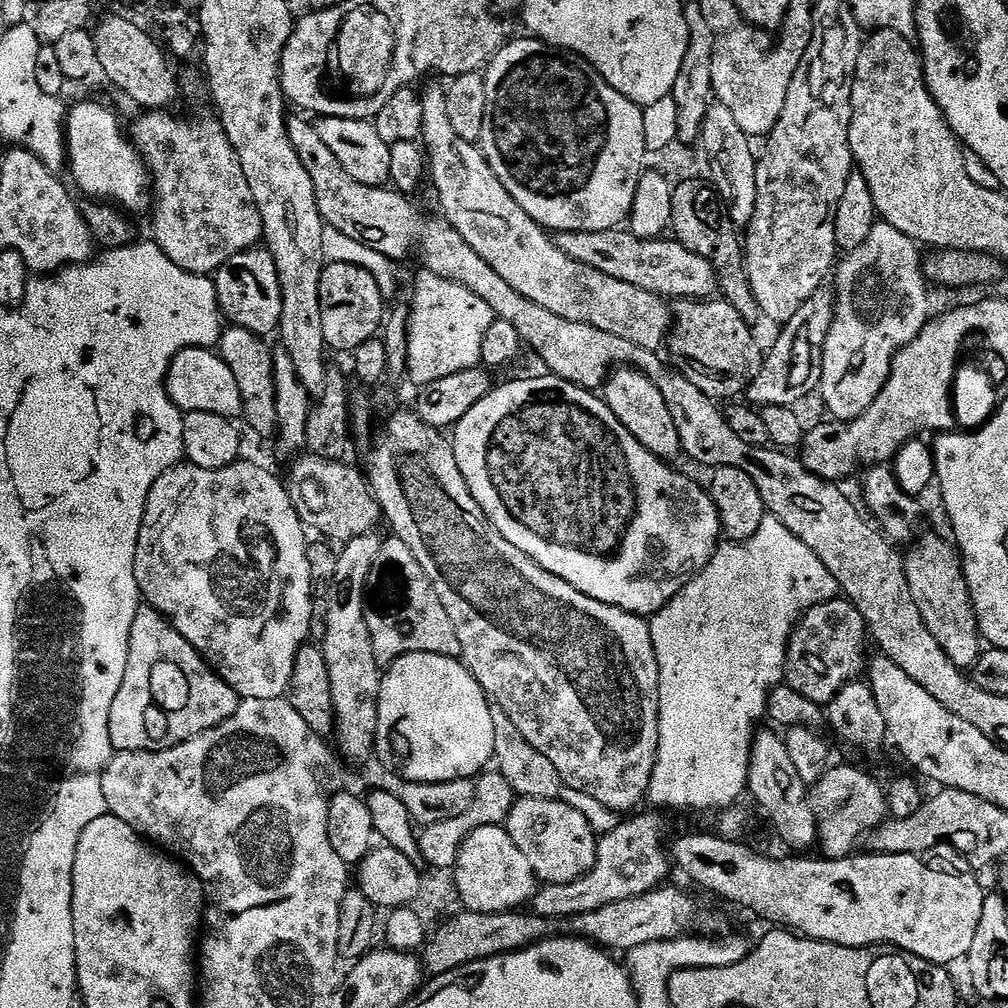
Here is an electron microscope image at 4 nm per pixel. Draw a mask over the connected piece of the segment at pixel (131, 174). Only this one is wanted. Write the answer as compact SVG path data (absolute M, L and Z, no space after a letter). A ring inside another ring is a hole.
M84 100L71 105L66 116L66 164L72 167L76 184L100 202L111 202L125 213L149 211L152 203L150 177L144 160L132 145L131 139L120 129L120 120L104 104Z

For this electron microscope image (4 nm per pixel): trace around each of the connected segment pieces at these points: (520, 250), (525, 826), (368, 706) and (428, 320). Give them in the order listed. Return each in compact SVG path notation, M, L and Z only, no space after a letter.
M442 83L423 89L422 148L426 153L426 172L432 176L436 196L440 199L443 219L448 221L466 242L522 298L530 298L542 310L558 314L570 322L594 326L606 334L626 338L643 348L659 349L670 335L673 323L669 305L650 290L630 286L630 282L618 282L602 270L594 270L589 264L574 262L562 250L558 250L553 237L498 182L498 174L490 170L483 152L476 144L466 142L454 134L454 126L446 111L446 88Z
M525 796L517 799L506 821L514 846L526 854L530 870L534 870L537 881L544 884L569 884L591 872L596 861L598 834L566 801L539 800Z
M373 530L362 534L347 541L339 549L336 557L338 570L334 570L326 588L328 609L323 613L326 618L326 634L322 647L326 670L330 670L330 694L336 711L334 740L340 743L338 752L345 761L363 762L372 758L376 750L382 668L374 658L374 646L370 642L370 630L366 626L364 605L368 575L374 566L374 558L378 558L382 543L382 536L378 533L379 531Z
M417 271L416 289L412 292L412 304L408 314L408 366L407 375L412 375L416 386L434 382L438 378L446 378L446 374L458 374L458 370L470 370L480 364L482 354L482 337L490 330L493 314L490 306L478 298L466 286L458 282L450 282L446 278L438 278L433 272Z

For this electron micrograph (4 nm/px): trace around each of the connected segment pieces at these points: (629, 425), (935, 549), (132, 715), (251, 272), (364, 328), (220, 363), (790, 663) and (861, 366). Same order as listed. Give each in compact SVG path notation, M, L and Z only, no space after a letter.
M628 366L613 371L603 385L602 398L610 406L618 422L622 422L622 426L626 426L626 430L630 430L630 434L634 434L634 438L638 438L638 442L646 446L646 450L665 462L671 461L671 456L681 455L678 426L674 426L674 418L670 418L666 398L662 398L658 386L654 386L654 382L650 382L650 378L646 378L642 372Z
M921 535L904 556L906 582L910 582L910 594L914 594L914 602L918 606L918 614L922 614L922 622L926 622L926 630L934 634L946 658L950 658L958 669L972 670L982 651L982 637L962 561L957 549L949 541L948 544L940 536Z
M147 606L140 607L134 618L134 626L130 626L130 650L126 662L126 678L118 690L118 698L114 698L114 706L110 706L110 742L116 752L161 752L167 748L178 746L182 742L186 742L211 728L217 728L219 724L229 720L238 710L240 701L241 697L237 696L236 691L208 667L208 663L198 654L198 650L194 646L190 646L190 642L186 642L186 638L182 638L182 634L178 634L178 630L172 627L172 623L163 614Z
M257 246L242 254L234 254L214 274L216 297L220 303L221 317L229 325L245 328L255 336L268 338L280 327L282 318L282 290L278 282L278 270L267 247Z
M335 262L325 263L324 273L320 279L320 305L322 306L324 343L331 351L333 348L336 352L350 354L358 346L362 346L362 342L373 339L381 331L386 307L384 308L384 292L380 287L382 287L381 281L376 280L374 274L370 274L362 266Z
M187 348L172 359L168 368L165 388L176 408L184 413L200 412L218 414L231 420L243 415L242 396L238 382L224 360L211 349Z
M847 598L828 600L825 604L814 606L801 616L800 623L791 629L788 637L788 657L784 663L786 682L813 706L827 706L834 698L834 694L842 690L842 686L851 684L865 675L866 665L870 659L868 644L870 648L868 625L865 624L860 611Z
M877 222L870 230L870 238L866 238L866 242L862 242L862 246L852 252L843 253L842 259L835 265L834 315L820 356L818 389L818 396L824 399L829 414L836 419L833 421L856 420L872 405L890 374L896 353L928 325L929 285L926 283L919 251L921 249L916 241L902 234L902 230L894 230L894 226Z

